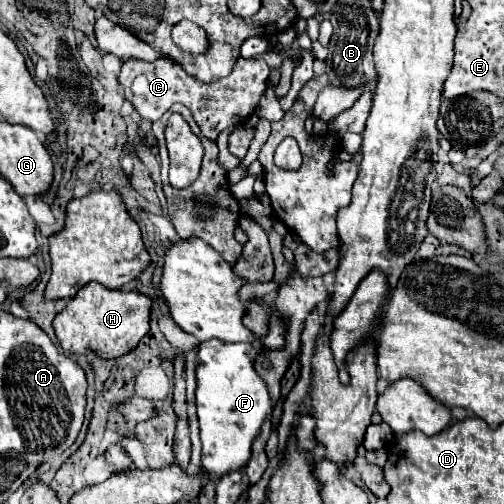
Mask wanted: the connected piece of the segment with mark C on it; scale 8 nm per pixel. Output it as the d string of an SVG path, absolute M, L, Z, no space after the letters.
M238 58L230 76L206 84L206 82L200 82L198 78L186 74L184 68L172 60L170 62L156 60L152 64L144 62L144 60L126 60L122 64L120 84L124 86L126 100L134 104L134 108L138 110L138 114L144 120L156 122L162 118L162 114L172 104L180 102L192 112L200 132L206 138L216 140L224 128L242 126L242 122L246 122L248 116L256 110L258 100L268 86L268 66L260 58L250 58L250 60Z

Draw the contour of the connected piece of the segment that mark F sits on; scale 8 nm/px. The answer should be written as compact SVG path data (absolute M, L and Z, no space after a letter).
M200 342L196 354L196 410L202 440L202 468L214 476L224 476L248 464L252 442L264 418L272 412L272 402L262 378L254 370L256 348L248 342Z

